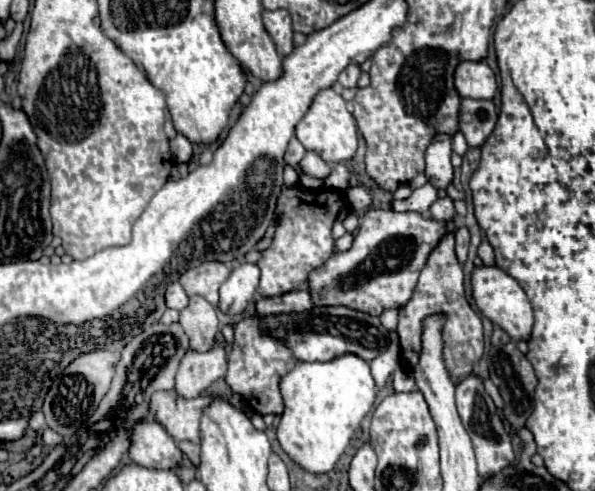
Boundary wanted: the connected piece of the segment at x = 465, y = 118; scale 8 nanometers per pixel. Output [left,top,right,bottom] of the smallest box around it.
[460,99,498,147]

